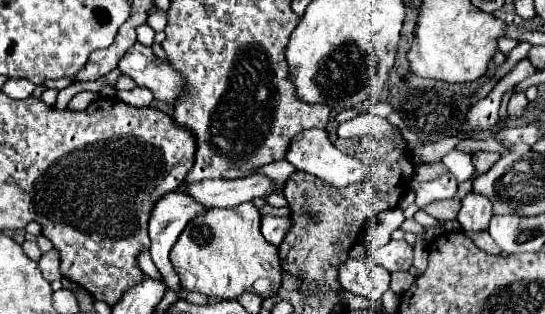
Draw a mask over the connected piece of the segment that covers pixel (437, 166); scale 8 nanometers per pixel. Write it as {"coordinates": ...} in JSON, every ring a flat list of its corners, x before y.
{"coordinates":[[433,163,433,165,417,165,415,167,415,179,417,181,433,181,439,175,449,173,449,169,443,163]]}

